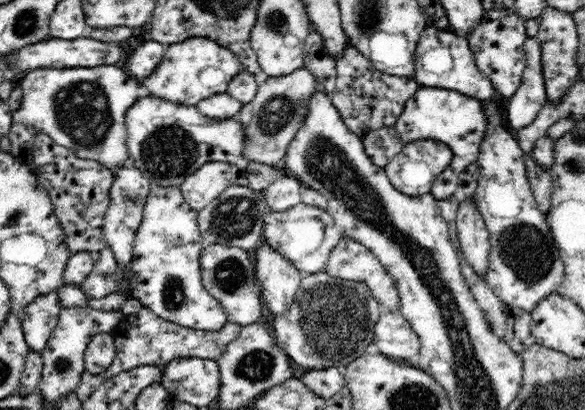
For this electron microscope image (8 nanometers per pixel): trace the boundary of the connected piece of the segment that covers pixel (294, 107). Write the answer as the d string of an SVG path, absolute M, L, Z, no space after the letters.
M304 67L288 75L269 77L258 86L254 99L243 104L237 116L244 128L242 164L258 162L275 166L281 159L285 159L290 142L304 125L308 113L308 99L318 92L316 87L316 77Z

